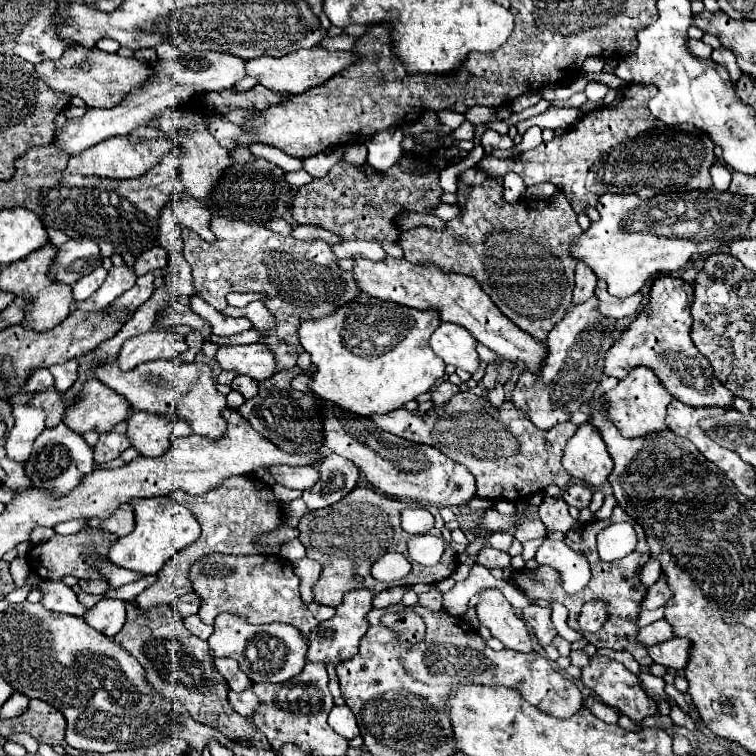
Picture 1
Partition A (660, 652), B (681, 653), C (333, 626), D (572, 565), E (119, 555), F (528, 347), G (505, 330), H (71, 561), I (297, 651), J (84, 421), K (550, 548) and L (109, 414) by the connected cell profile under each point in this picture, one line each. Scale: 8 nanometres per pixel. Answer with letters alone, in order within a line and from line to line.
A B
C
D K
E
F G
H
I
J L

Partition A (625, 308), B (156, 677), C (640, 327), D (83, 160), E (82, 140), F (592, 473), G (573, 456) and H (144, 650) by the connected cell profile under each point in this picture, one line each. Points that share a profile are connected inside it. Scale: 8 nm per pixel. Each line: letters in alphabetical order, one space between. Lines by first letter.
A
B H
C
D
E
F G

